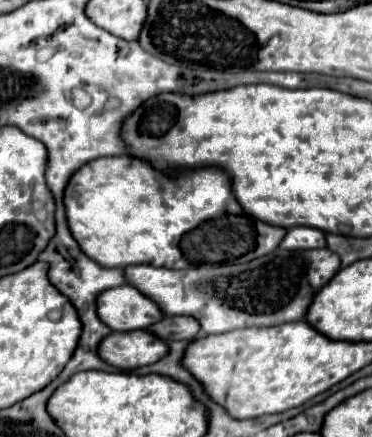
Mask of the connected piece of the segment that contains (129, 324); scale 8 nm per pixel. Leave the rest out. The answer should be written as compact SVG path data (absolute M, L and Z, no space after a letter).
M132 285L108 289L98 297L98 315L114 331L148 329L164 319L164 311L142 291Z

